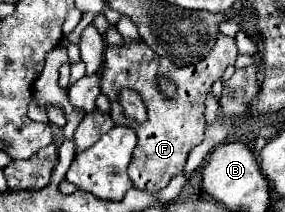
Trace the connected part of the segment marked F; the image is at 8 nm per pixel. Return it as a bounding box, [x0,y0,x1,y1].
[100,35,238,191]

